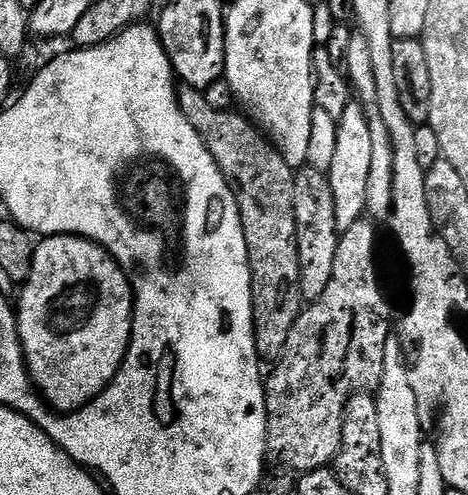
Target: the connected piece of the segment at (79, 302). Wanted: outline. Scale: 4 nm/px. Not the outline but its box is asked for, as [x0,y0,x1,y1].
[16,235,133,413]

